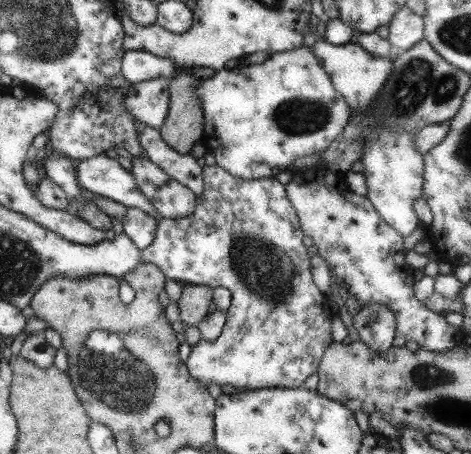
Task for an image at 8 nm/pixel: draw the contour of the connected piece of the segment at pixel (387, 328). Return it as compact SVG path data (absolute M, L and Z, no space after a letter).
M366 303L353 316L353 325L360 340L376 353L388 351L396 336L396 317L388 305Z

